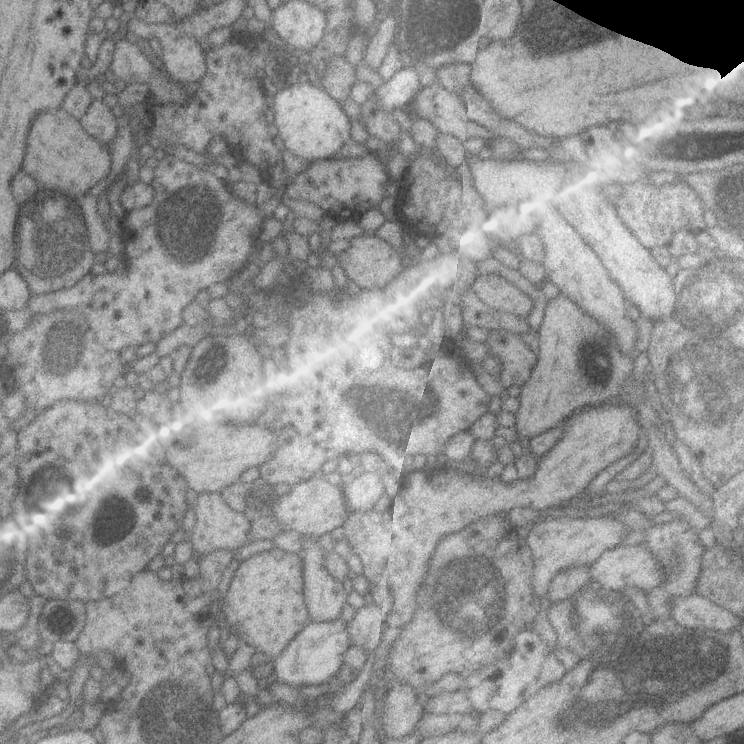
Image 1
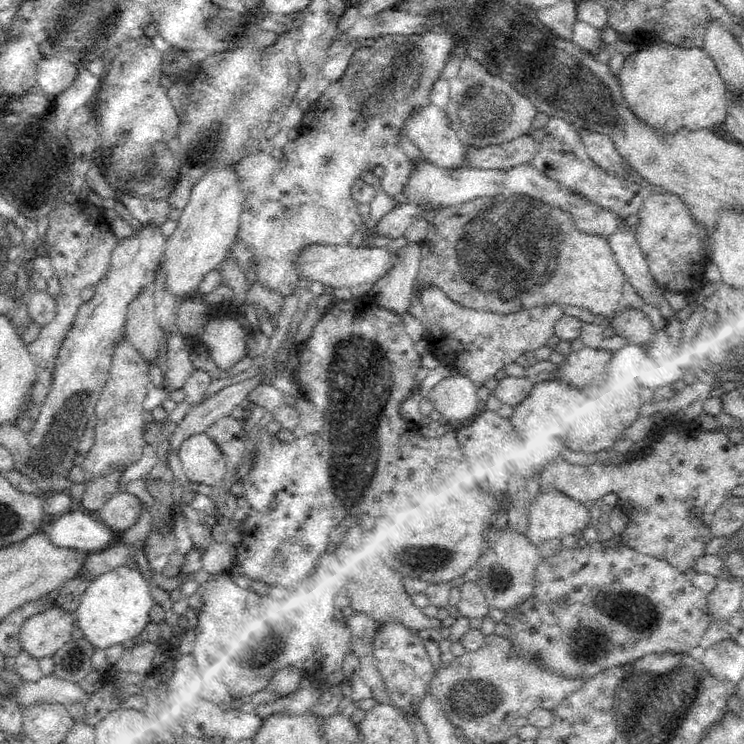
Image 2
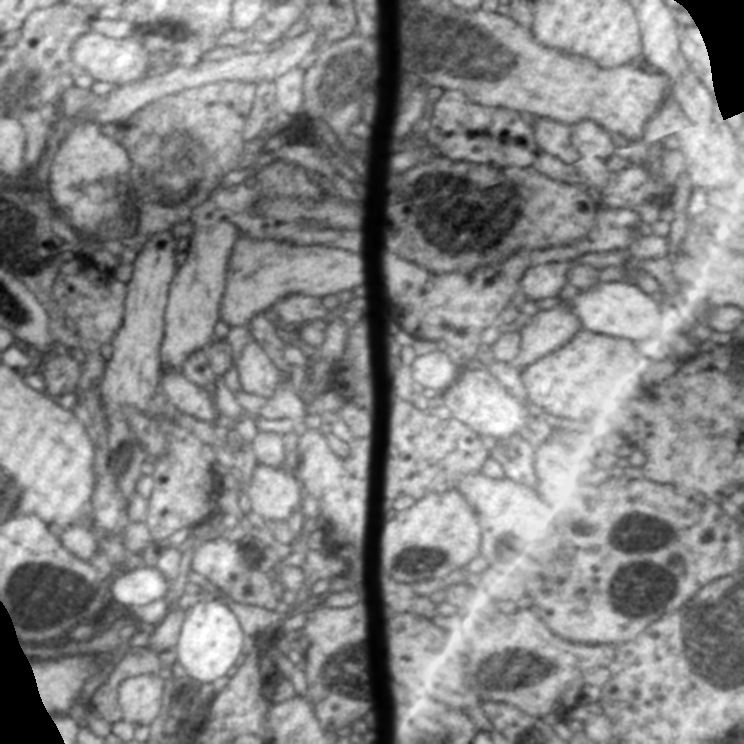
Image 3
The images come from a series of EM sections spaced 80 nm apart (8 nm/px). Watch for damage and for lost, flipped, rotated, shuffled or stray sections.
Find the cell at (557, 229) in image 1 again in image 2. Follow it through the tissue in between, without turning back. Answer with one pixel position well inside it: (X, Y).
(207, 227)

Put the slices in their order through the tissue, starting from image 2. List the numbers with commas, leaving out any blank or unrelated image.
2, 3, 1

